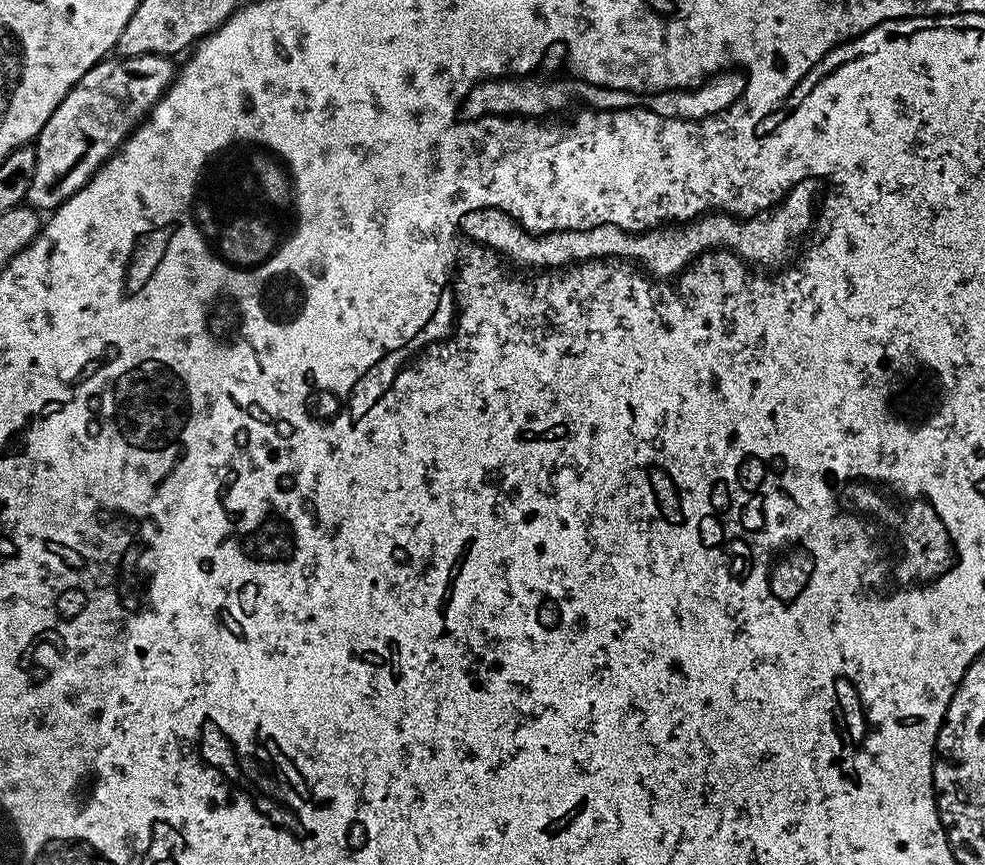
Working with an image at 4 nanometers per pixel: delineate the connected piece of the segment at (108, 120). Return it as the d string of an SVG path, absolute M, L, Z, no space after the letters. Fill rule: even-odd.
M151 55L151 56L138 56L126 58L105 58L100 63L93 66L89 72L82 74L80 81L69 90L66 98L62 98L60 105L54 110L54 114L50 114L50 118L46 122L46 126L42 126L39 136L34 141L36 149L36 157L38 158L38 166L34 166L34 182L28 191L27 203L37 210L55 210L59 208L62 202L66 202L78 190L82 190L82 186L86 186L86 182L98 169L120 149L121 144L148 119L148 113L151 112L153 106L164 97L164 91L172 85L173 80L176 79L178 71L177 65L172 65L173 62L167 55Z

